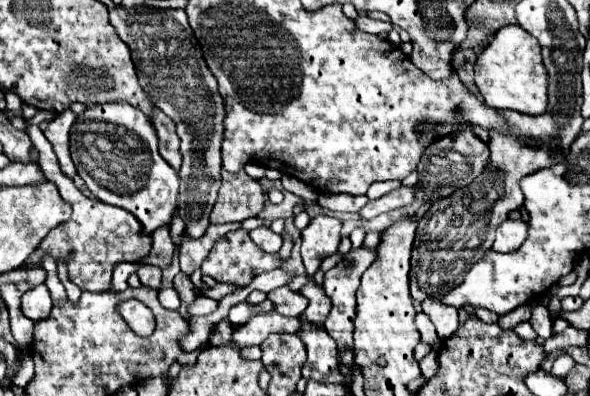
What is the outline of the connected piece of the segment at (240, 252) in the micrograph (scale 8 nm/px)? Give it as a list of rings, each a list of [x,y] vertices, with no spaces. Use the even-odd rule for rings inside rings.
[[[245,229],[235,230],[235,232],[227,232],[219,242],[215,242],[215,246],[211,248],[207,260],[201,266],[203,276],[211,276],[217,282],[227,282],[227,284],[237,284],[237,286],[247,286],[257,274],[279,268],[281,260],[279,254],[267,254],[263,252],[257,244],[253,244],[253,240],[249,238],[249,234]],[[255,252],[255,262],[245,262],[249,256],[253,256]]]

